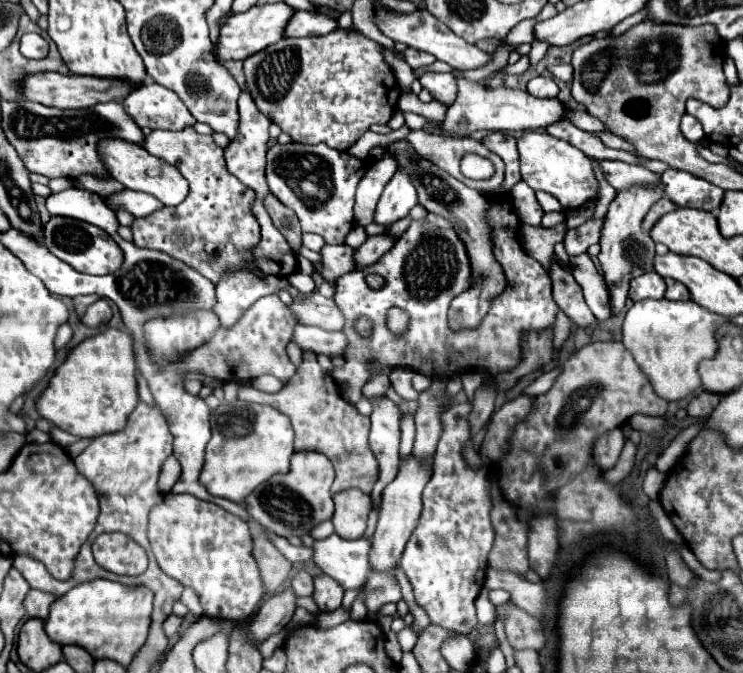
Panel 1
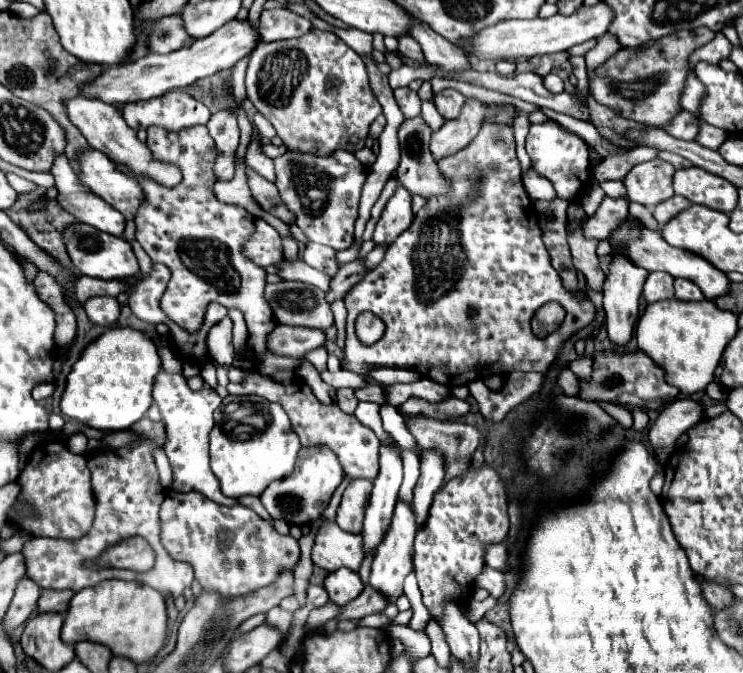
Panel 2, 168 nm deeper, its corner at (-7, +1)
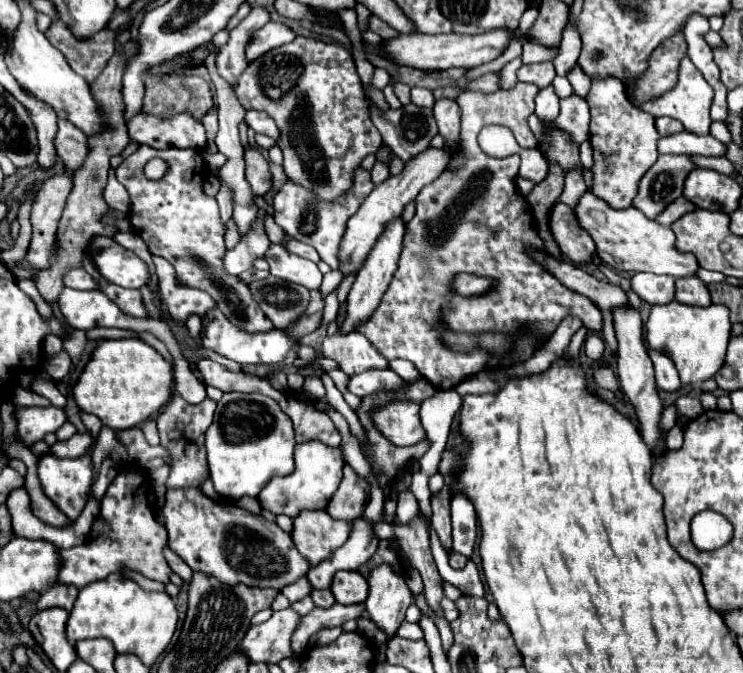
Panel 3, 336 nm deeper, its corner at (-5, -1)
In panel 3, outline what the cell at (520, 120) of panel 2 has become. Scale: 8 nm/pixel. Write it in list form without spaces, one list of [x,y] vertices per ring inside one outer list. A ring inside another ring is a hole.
[[[519,56],[505,65],[499,72],[500,86],[502,90],[509,90],[517,83],[517,70],[523,65],[522,57]]]

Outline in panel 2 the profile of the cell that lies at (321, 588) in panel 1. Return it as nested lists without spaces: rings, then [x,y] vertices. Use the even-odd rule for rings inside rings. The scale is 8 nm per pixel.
[[[339,568],[325,578],[325,590],[329,594],[329,600],[335,602],[337,606],[343,606],[343,604],[351,602],[353,598],[357,598],[363,588],[365,586],[363,586],[359,574],[351,572],[347,568]]]

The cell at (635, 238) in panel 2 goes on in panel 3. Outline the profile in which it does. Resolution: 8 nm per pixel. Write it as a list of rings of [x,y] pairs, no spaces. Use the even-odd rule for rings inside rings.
[[[585,192],[573,210],[579,220],[579,226],[593,238],[597,246],[597,256],[607,266],[625,272],[669,274],[673,278],[695,276],[699,264],[693,254],[679,252],[675,248],[673,230],[661,226],[655,220],[645,218],[645,214],[641,214],[641,210],[637,210],[635,206],[629,206],[627,210],[615,210],[605,200],[597,198],[593,192]]]

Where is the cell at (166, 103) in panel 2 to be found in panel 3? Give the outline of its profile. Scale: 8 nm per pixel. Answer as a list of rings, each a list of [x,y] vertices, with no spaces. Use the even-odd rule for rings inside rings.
[[[139,114],[127,122],[131,140],[153,148],[197,148],[207,146],[205,128],[189,114],[177,114],[169,120],[161,120],[149,114]]]

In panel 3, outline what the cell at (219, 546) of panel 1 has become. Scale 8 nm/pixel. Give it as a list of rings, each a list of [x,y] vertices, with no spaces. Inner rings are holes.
[[[167,490],[163,516],[171,550],[193,570],[211,574],[227,586],[243,582],[247,586],[281,590],[303,578],[309,570],[309,560],[297,552],[291,536],[275,522],[237,508],[235,504],[217,502],[201,490]]]

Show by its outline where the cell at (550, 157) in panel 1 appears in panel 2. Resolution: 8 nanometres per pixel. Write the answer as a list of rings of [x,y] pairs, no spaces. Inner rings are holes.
[[[557,122],[531,126],[527,136],[527,154],[531,156],[533,170],[553,184],[559,198],[567,202],[579,200],[579,194],[589,184],[589,172],[591,172],[587,144],[579,136],[565,132]]]

